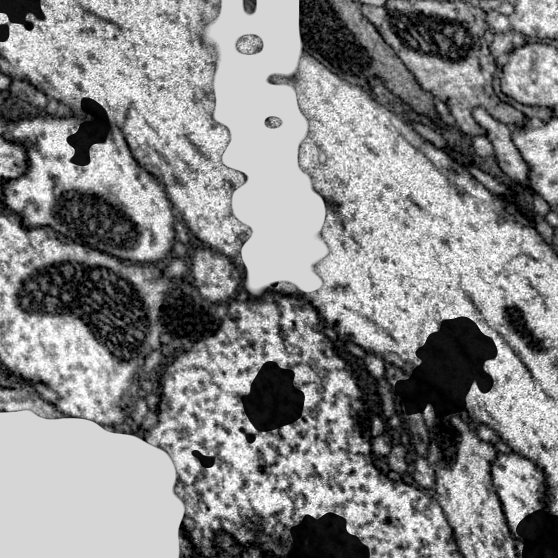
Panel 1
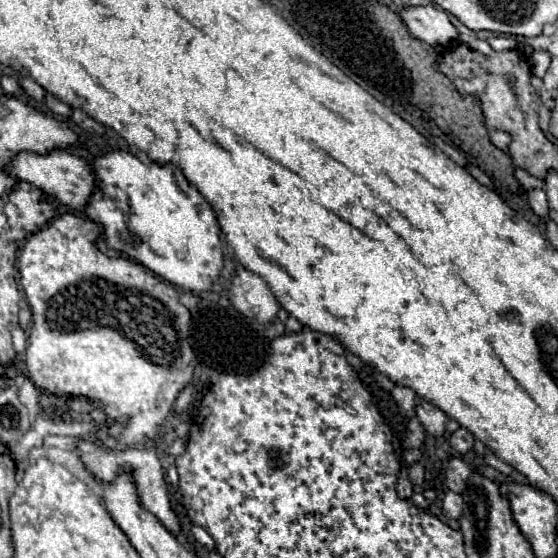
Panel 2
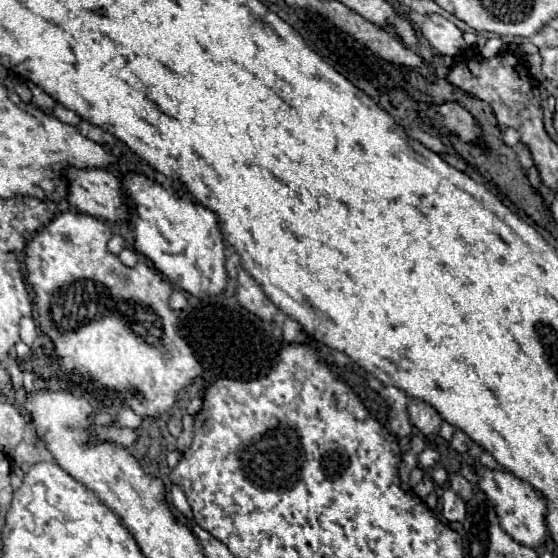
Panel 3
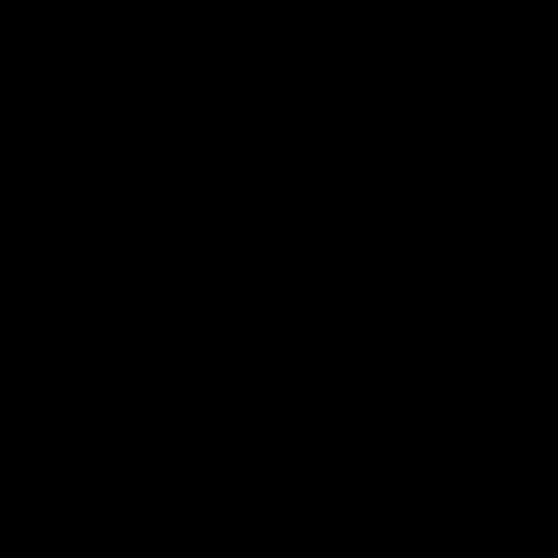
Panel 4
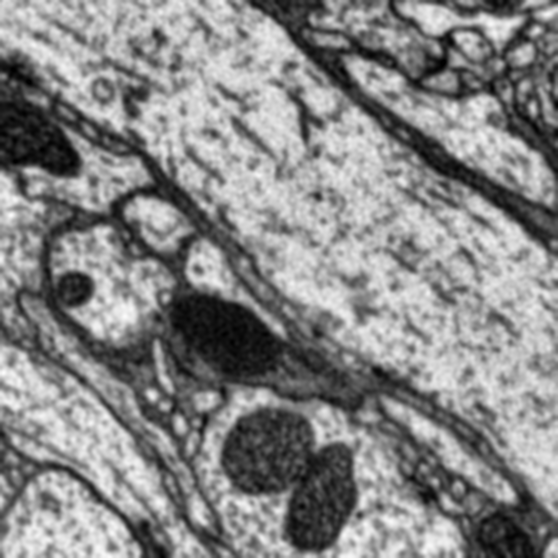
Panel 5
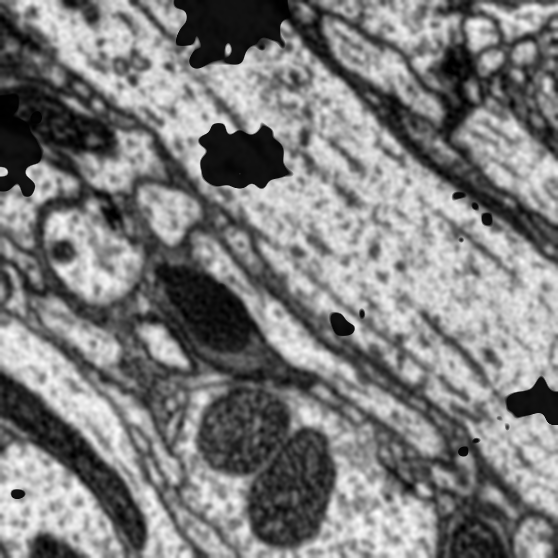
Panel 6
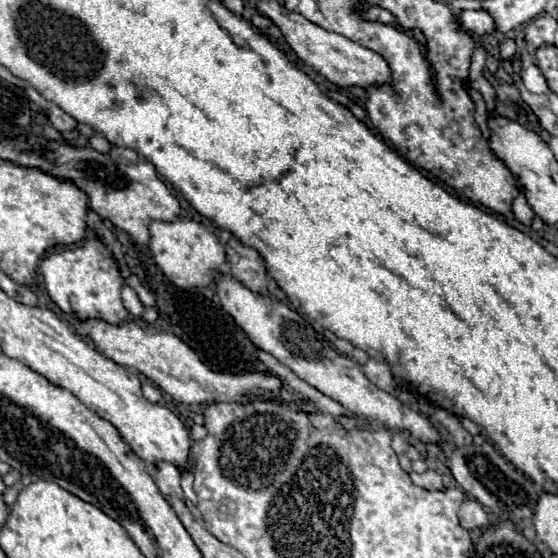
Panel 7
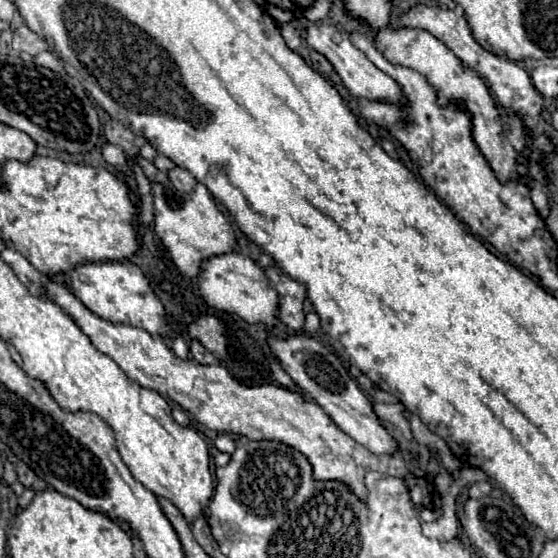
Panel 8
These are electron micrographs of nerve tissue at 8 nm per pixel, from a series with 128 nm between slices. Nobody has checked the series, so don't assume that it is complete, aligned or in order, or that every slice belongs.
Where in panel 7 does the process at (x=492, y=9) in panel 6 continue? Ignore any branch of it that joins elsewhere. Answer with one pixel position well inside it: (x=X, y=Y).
(x=510, y=12)

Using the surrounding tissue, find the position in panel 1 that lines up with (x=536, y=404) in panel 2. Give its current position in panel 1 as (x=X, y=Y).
(x=501, y=367)

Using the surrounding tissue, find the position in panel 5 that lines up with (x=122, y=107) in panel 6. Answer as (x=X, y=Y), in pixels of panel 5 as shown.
(x=124, y=138)

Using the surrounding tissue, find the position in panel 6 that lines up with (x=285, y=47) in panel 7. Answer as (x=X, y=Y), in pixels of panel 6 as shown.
(x=304, y=34)

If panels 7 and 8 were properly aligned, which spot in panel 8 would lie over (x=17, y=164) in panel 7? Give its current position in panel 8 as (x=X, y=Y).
(x=63, y=168)

